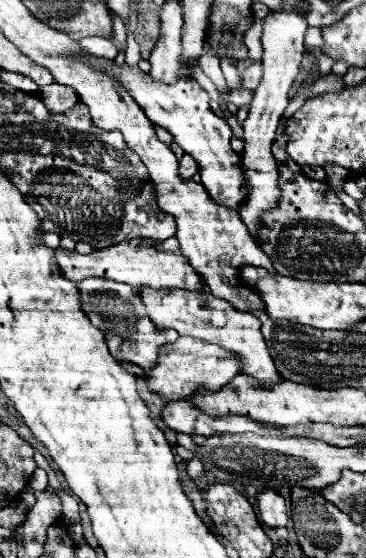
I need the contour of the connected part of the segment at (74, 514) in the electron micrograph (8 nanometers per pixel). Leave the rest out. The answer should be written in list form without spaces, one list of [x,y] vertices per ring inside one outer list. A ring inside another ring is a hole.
[[[63,493],[63,495],[61,495],[61,503],[63,503],[63,515],[65,515],[71,523],[77,523],[77,521],[79,521],[79,503],[77,503],[69,493]]]

